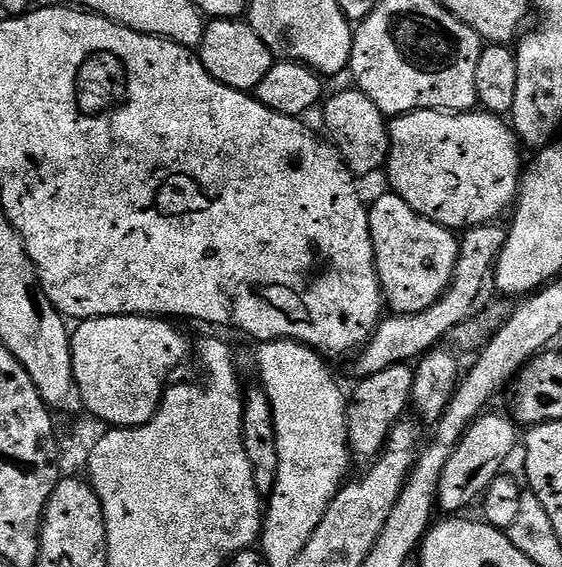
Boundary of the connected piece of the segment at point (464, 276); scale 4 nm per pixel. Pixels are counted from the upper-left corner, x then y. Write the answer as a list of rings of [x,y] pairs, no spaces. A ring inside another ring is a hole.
[[[498,223],[475,225],[473,229],[467,229],[461,234],[458,242],[458,262],[450,288],[442,294],[440,300],[424,311],[383,316],[370,340],[357,350],[353,358],[355,378],[376,375],[376,371],[384,371],[393,365],[417,362],[429,349],[439,346],[449,338],[457,325],[462,325],[475,316],[474,304],[477,303],[486,281],[488,285],[492,266],[498,260],[498,253],[506,242],[507,230],[500,226]]]

